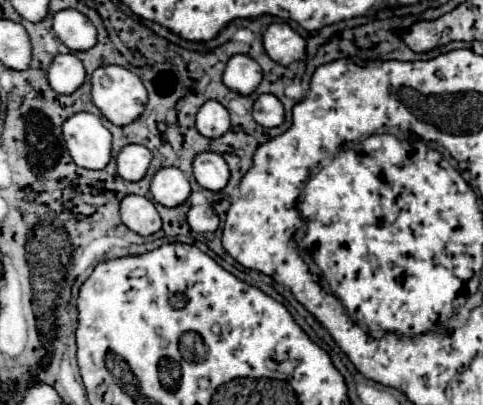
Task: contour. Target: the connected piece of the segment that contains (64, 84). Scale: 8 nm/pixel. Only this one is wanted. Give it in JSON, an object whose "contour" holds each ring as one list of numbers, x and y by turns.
{"contour":[[58,54,48,68,48,82,58,94,76,92,86,80,86,70,74,54]]}

